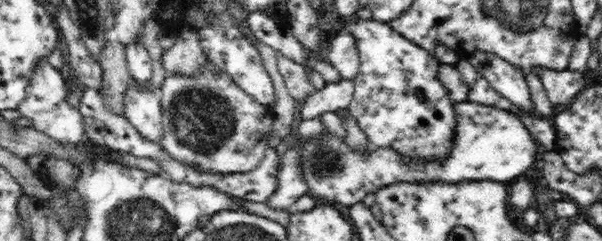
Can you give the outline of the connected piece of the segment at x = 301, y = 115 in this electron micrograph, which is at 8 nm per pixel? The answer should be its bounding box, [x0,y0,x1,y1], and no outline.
[296,79,354,122]

